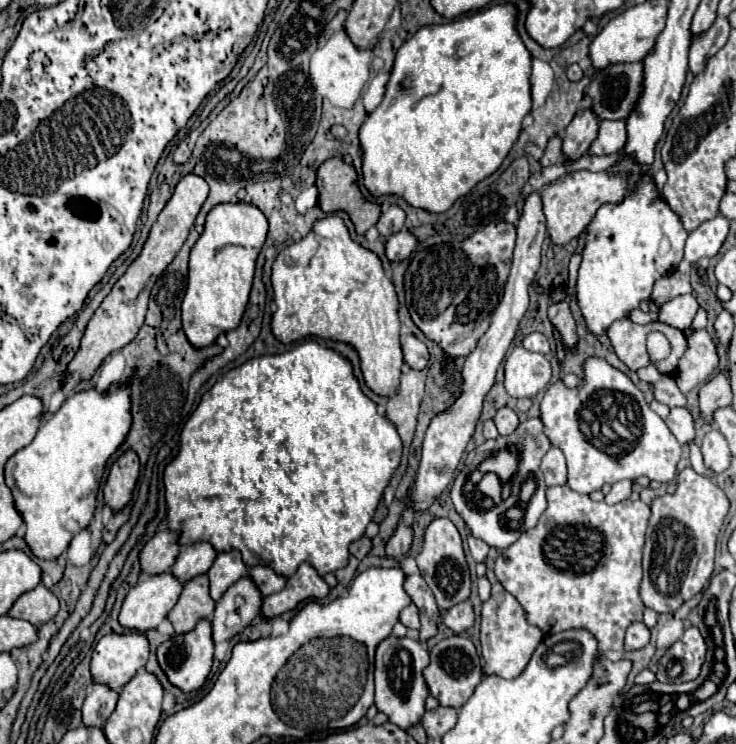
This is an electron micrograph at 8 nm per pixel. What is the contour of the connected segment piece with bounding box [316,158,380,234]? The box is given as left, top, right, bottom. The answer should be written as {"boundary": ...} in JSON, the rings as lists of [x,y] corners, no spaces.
{"boundary":[[[330,158],[326,160],[320,168],[318,168],[318,176],[316,176],[316,188],[318,188],[318,206],[326,212],[346,212],[356,228],[356,234],[364,234],[368,228],[372,228],[378,218],[380,218],[380,208],[368,200],[362,198],[358,184],[356,184],[356,170],[350,164],[344,164],[342,158]]]}

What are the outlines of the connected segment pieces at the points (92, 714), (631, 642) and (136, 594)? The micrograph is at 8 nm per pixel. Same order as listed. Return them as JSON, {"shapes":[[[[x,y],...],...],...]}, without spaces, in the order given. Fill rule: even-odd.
{"shapes":[[[[94,684],[92,692],[82,704],[82,724],[92,728],[102,728],[106,718],[114,712],[118,694],[106,688],[104,684]]],[[[634,622],[632,626],[628,626],[626,630],[626,642],[624,648],[626,650],[638,650],[642,646],[646,646],[650,640],[650,630],[646,628],[644,622]]],[[[170,572],[142,576],[124,598],[118,614],[120,626],[142,634],[154,630],[172,610],[180,592],[182,584]]]]}

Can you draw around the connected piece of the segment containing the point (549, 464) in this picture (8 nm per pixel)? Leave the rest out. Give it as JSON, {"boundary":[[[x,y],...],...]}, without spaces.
{"boundary":[[[552,446],[542,458],[542,472],[546,478],[546,486],[558,486],[566,482],[566,458],[560,448]]]}

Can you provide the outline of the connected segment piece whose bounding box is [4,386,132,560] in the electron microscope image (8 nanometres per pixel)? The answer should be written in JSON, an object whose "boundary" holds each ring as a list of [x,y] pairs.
{"boundary":[[[112,386],[110,394],[86,390],[68,398],[60,410],[38,428],[34,440],[6,462],[6,486],[12,490],[14,506],[26,524],[24,540],[36,558],[56,560],[64,554],[70,540],[88,526],[96,510],[96,494],[104,466],[128,434],[130,422],[130,390],[122,390],[120,386]]]}

